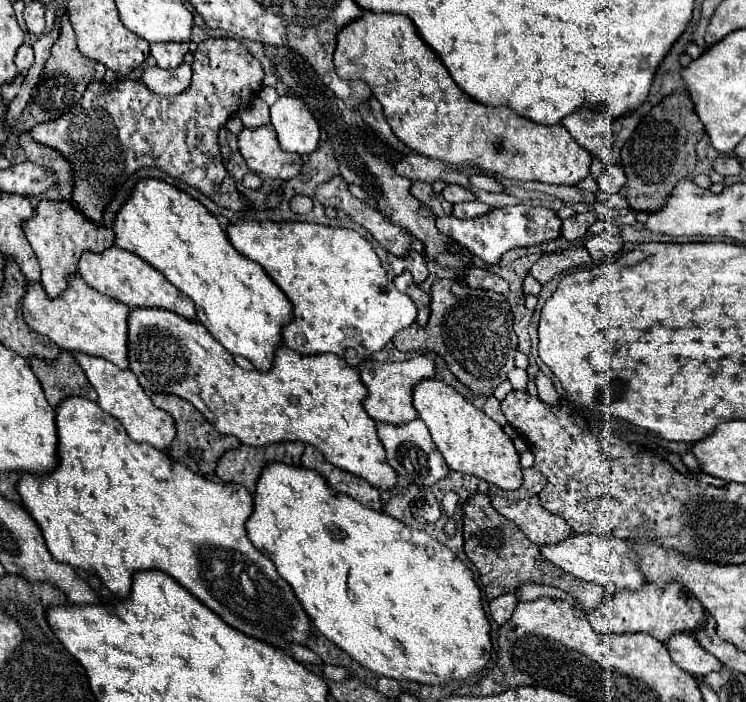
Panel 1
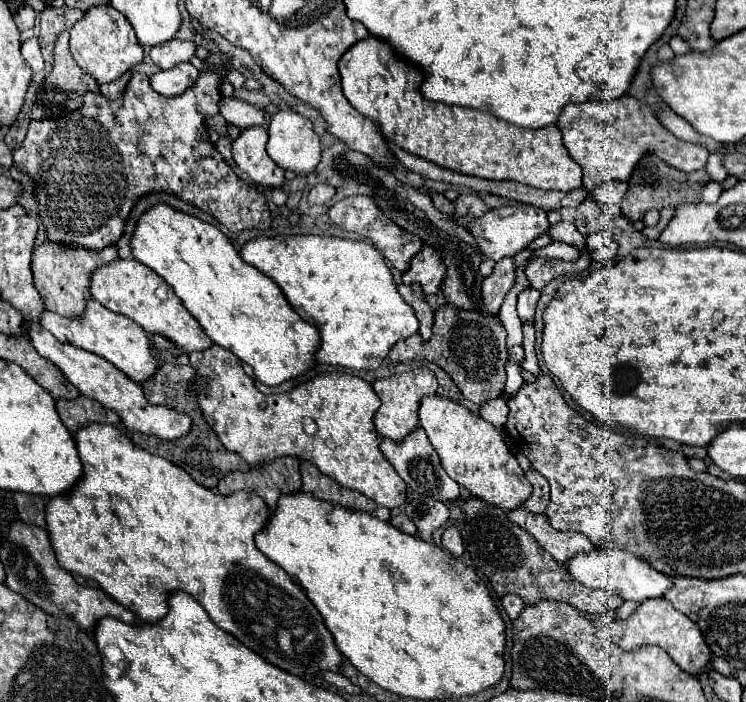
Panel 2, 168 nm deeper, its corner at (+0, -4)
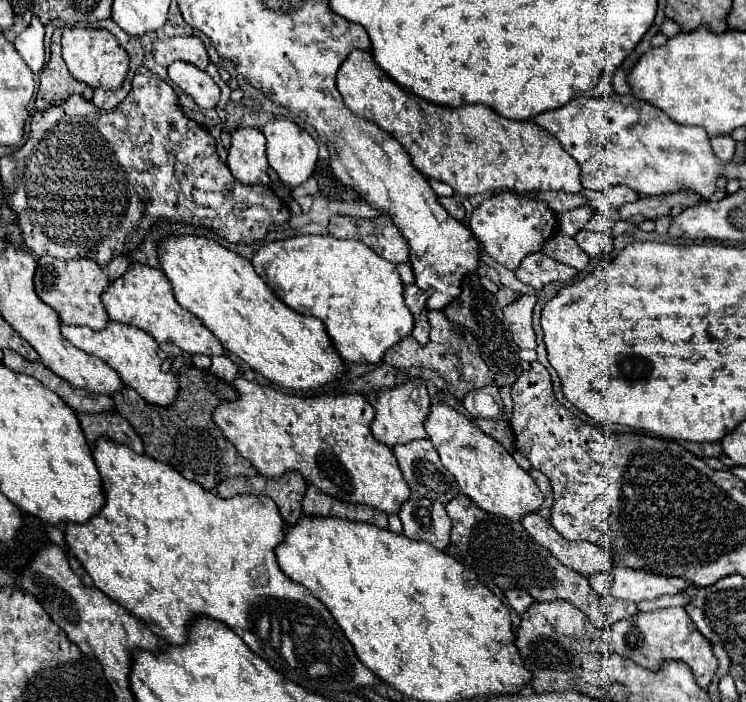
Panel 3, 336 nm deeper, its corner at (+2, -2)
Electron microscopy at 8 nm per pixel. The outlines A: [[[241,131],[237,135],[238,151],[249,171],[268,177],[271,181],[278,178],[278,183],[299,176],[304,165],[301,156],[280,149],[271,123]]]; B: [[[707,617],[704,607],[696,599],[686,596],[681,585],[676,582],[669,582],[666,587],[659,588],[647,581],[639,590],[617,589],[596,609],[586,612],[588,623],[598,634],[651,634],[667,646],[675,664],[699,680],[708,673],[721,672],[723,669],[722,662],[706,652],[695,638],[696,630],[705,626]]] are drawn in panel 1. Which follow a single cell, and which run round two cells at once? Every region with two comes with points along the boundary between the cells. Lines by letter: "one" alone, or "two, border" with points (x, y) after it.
A: one
B: two, border (694, 635), (687, 632), (676, 633), (665, 644)

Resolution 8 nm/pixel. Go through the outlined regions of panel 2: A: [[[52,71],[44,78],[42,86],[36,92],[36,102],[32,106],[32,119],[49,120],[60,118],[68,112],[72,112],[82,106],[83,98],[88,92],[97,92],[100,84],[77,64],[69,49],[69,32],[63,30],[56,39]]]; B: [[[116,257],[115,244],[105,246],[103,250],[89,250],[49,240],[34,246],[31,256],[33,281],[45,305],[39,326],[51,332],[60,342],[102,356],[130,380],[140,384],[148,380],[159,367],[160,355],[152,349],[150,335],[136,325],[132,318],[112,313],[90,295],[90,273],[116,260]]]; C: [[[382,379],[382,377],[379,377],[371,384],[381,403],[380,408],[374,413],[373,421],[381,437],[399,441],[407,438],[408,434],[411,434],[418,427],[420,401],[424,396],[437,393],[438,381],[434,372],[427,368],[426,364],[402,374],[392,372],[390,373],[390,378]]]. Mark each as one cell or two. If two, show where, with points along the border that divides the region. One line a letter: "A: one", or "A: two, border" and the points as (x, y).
A: one
B: two, border (90, 296), (85, 303), (83, 312), (76, 316), (68, 317), (45, 309)
C: one

